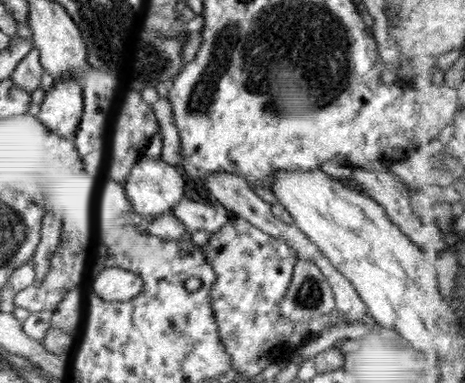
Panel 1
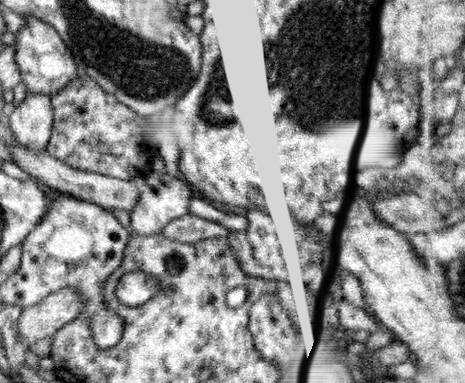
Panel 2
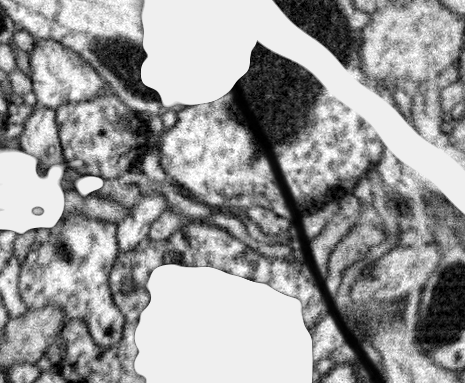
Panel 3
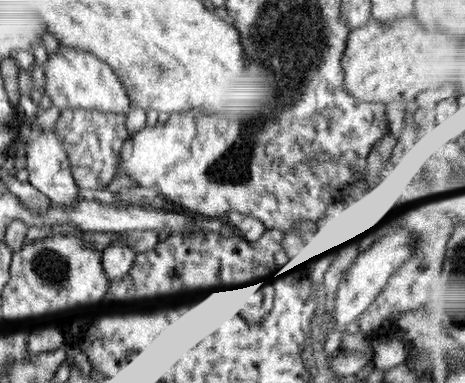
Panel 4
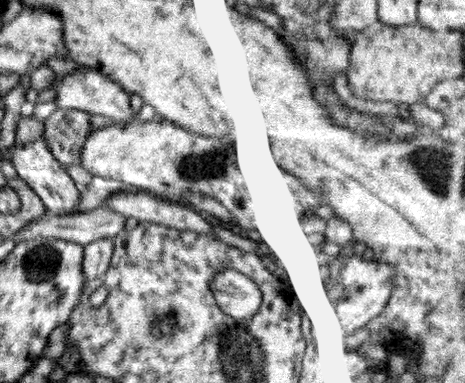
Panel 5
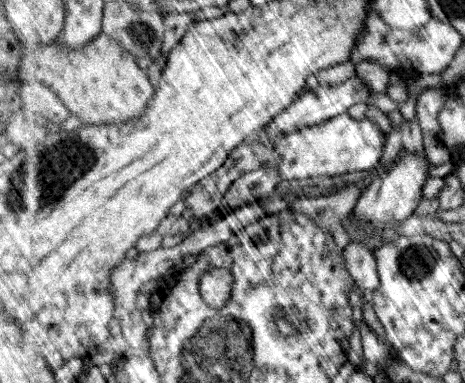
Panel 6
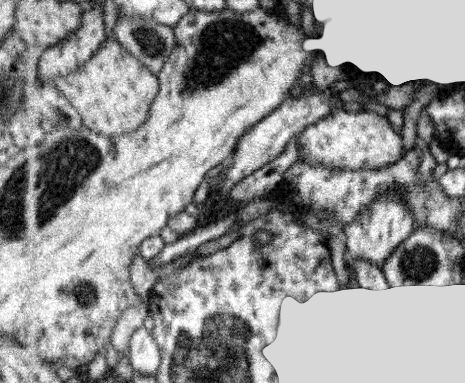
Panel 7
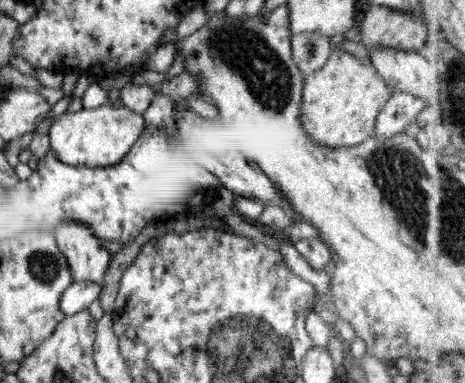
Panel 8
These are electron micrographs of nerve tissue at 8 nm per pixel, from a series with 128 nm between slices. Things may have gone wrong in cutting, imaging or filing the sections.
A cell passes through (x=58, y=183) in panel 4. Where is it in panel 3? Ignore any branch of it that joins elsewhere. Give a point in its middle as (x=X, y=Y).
(x=39, y=143)

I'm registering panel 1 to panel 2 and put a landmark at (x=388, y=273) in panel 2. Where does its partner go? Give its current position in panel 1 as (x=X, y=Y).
(x=388, y=278)

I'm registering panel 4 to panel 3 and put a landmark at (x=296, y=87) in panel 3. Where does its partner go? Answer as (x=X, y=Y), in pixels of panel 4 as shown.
(x=313, y=72)

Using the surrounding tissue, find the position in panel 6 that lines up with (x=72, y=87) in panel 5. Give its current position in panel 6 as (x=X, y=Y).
(x=376, y=83)

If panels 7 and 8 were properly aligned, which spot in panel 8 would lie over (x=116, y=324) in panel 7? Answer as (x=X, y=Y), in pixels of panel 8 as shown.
(x=348, y=324)

